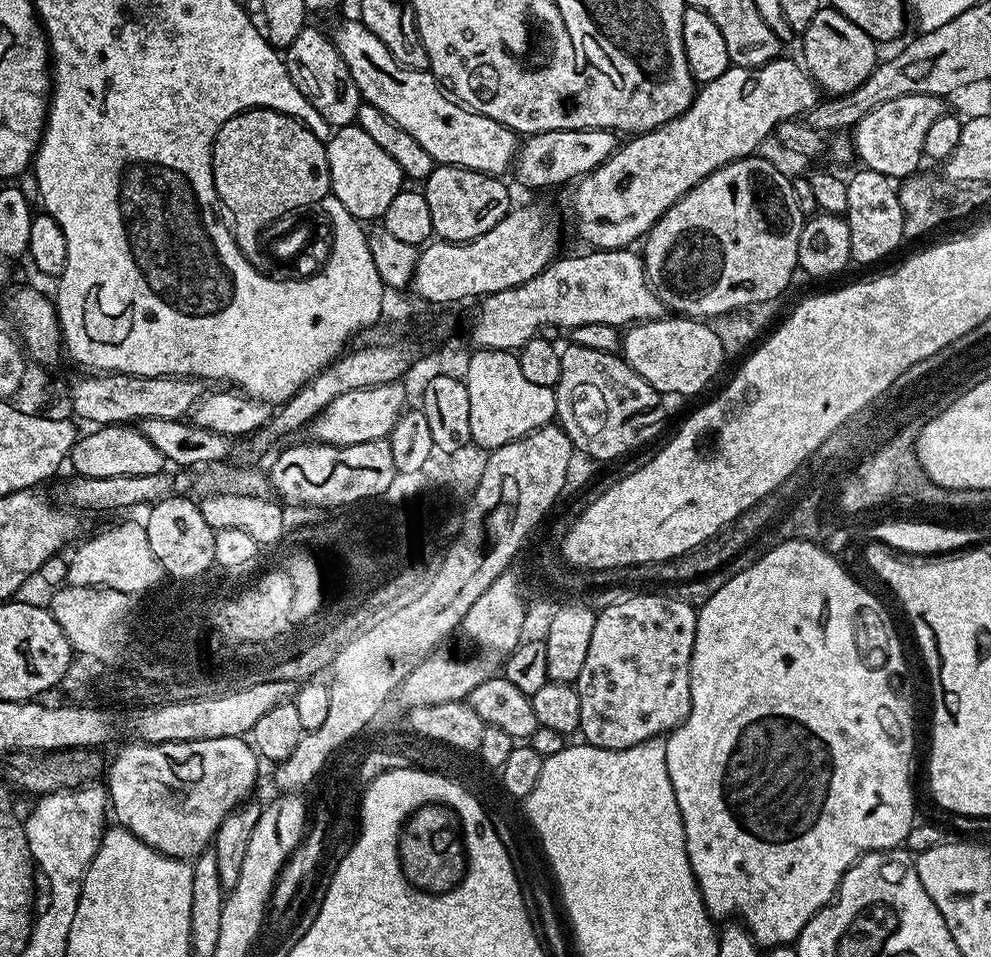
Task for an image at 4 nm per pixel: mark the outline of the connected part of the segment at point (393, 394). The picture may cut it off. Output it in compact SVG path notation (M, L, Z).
M403 383L383 384L350 390L350 394L338 394L328 406L312 419L311 439L321 444L354 446L358 442L383 440L392 431L398 418L404 415L408 396L404 393Z

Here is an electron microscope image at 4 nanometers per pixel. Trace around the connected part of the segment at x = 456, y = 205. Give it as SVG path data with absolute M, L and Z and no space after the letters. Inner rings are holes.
M436 164L432 173L422 182L422 191L430 205L430 222L433 233L451 244L464 244L468 240L494 230L498 222L508 215L508 188L499 175L479 172L453 164Z

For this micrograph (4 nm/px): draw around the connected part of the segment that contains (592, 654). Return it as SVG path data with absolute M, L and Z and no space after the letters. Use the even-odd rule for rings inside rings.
M676 594L670 596L632 596L625 595L624 600L618 605L606 606L596 612L596 621L590 634L590 646L586 649L586 662L582 665L582 674L574 682L582 718L578 729L583 743L592 744L596 748L606 750L622 750L630 746L638 746L638 742L646 742L663 737L665 734L677 728L690 714L692 695L690 694L690 662L694 654L694 638L696 637L697 609L684 600L680 600Z

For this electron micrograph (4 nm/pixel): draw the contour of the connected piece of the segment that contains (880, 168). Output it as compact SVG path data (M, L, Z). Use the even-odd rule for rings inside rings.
M909 94L890 102L882 102L882 106L870 110L870 114L859 120L854 129L854 152L858 160L860 156L859 163L889 178L913 175L924 156L924 143L926 133L930 131L930 122L945 115L944 104L945 101L938 96Z

